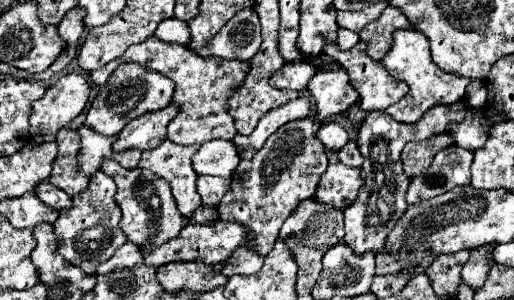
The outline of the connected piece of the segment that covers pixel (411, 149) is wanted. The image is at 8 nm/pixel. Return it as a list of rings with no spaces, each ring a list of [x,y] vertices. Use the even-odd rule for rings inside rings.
[[[437,134],[429,140],[423,140],[423,142],[405,144],[405,148],[401,152],[401,162],[403,162],[405,174],[409,178],[415,178],[415,176],[427,172],[427,168],[433,162],[435,152],[449,146],[449,144],[453,144],[453,142],[451,142],[451,136],[447,136],[447,134]]]

